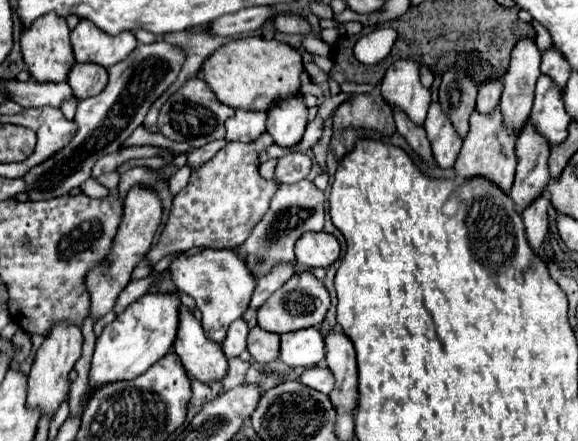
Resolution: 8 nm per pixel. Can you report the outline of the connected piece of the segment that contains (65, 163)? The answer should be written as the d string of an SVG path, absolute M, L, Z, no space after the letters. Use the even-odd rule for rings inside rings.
M158 40L154 44L138 44L126 60L108 68L108 86L98 96L82 100L76 108L76 134L72 142L52 154L52 158L34 166L34 170L28 170L28 174L24 176L24 182L28 186L26 194L30 202L70 194L72 188L78 188L86 180L90 180L94 162L104 154L116 152L122 142L138 126L142 126L150 104L176 80L182 62L184 52L180 48Z

